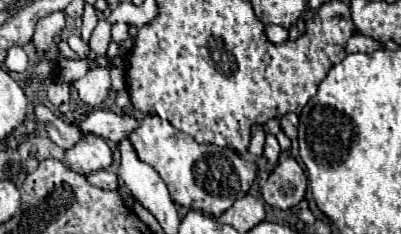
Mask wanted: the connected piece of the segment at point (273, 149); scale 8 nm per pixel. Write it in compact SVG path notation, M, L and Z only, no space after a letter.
M266 135L266 147L264 147L264 157L268 163L276 163L280 155L280 145L274 135Z

